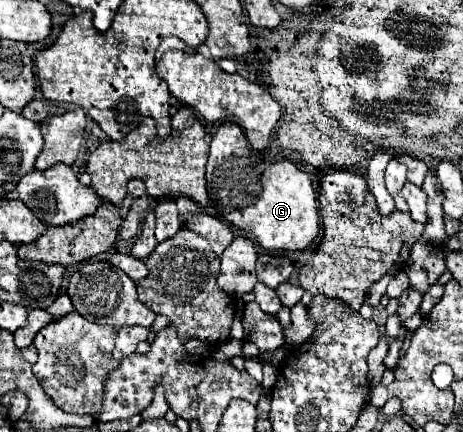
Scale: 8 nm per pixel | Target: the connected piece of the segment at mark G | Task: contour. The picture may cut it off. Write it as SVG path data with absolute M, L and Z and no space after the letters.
M236 123L220 125L210 141L206 189L218 215L250 233L266 251L302 251L320 233L318 195L310 177L290 161L266 163L260 159Z

